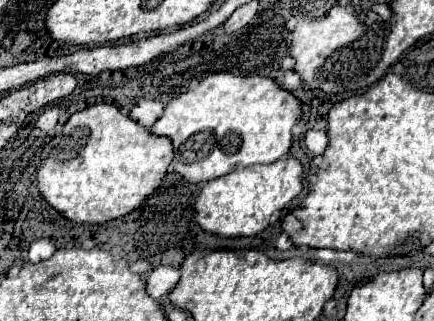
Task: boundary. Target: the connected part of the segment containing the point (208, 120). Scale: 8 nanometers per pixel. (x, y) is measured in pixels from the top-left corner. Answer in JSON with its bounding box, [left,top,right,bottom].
[152,73,302,183]

